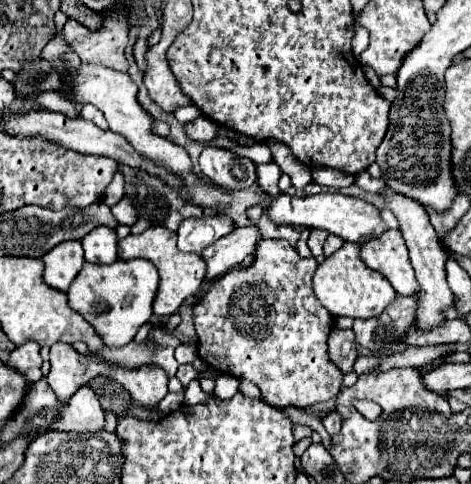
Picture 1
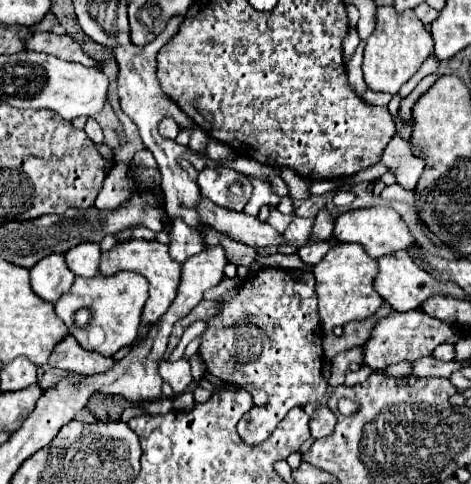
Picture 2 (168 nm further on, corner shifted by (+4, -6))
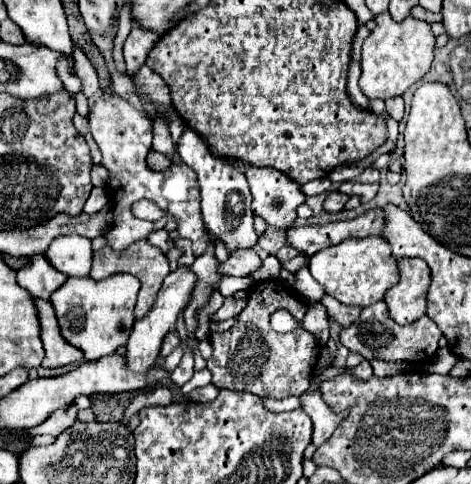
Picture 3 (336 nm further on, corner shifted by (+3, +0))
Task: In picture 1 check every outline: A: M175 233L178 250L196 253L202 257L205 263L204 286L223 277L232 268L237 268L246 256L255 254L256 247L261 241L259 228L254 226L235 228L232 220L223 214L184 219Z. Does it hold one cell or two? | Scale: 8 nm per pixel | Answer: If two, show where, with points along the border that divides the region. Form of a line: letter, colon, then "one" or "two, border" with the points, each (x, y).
A: two, border (235, 228), (220, 236), (199, 254)

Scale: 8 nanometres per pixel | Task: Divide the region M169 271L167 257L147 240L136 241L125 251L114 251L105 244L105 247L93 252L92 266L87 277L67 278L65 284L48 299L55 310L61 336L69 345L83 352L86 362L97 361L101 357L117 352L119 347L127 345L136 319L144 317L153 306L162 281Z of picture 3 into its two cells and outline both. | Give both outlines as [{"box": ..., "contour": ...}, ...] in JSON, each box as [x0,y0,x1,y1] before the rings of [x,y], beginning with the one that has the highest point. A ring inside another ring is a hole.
[{"box":[89,240,169,319],"contour":[[[147,240],[136,241],[133,245],[129,246],[125,251],[114,251],[105,244],[105,247],[93,252],[92,266],[89,271],[89,278],[103,280],[116,273],[129,273],[137,277],[140,281],[140,288],[138,291],[138,300],[134,307],[134,317],[141,319],[146,313],[149,312],[151,306],[157,298],[157,293],[165,280],[165,276],[169,273],[168,259],[158,247],[150,245]]]},{"box":[48,273,140,362],"contour":[[[116,273],[97,281],[89,276],[71,277],[48,300],[55,310],[63,339],[82,351],[86,362],[93,362],[127,345],[136,321],[134,307],[139,288],[140,281],[129,273]]]}]

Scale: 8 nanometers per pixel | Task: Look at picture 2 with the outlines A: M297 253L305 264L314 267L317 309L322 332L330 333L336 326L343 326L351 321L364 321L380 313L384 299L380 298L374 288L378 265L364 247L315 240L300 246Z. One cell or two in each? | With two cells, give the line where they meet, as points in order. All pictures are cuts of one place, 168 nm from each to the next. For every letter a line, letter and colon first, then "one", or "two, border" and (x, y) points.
A: two, border (334, 243), (323, 257), (312, 265)

